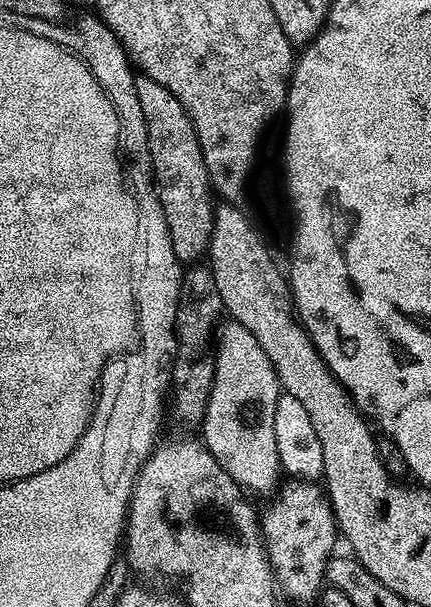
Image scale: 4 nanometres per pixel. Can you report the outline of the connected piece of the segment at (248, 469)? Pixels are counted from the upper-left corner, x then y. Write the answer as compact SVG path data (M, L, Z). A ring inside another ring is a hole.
M229 322L229 325L225 329L223 328L220 329L219 339L215 344L217 353L215 378L213 379L211 398L207 402L205 421L202 422L199 432L200 435L205 435L203 437L204 446L215 458L215 462L219 462L223 471L236 484L241 485L242 489L269 487L272 489L277 475L282 475L283 472L279 451L275 446L274 429L275 406L283 389L267 354L263 354L263 346L259 346L259 342L255 342L255 334L251 334L251 330L247 330L242 324L236 322Z

